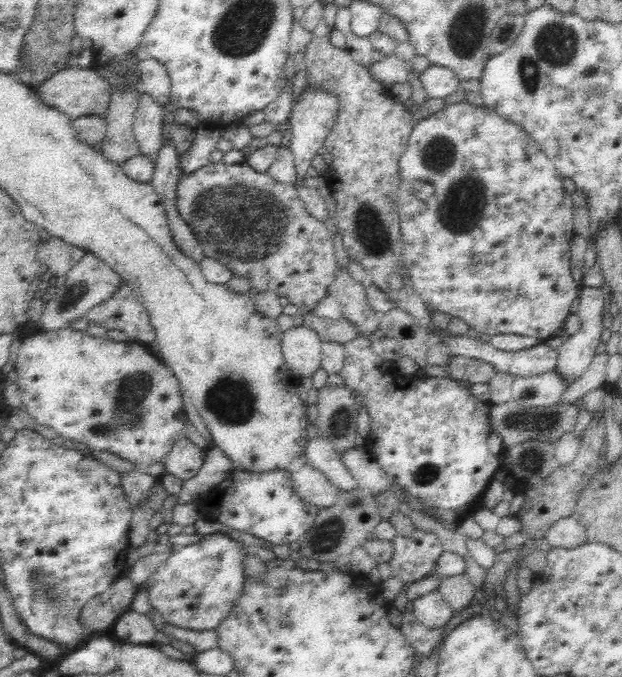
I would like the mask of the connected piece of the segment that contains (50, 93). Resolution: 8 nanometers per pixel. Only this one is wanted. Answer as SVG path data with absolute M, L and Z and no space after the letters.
M66 67L46 78L38 86L37 97L47 106L57 108L68 119L75 120L80 116L106 116L112 100L113 88L100 77L94 69Z

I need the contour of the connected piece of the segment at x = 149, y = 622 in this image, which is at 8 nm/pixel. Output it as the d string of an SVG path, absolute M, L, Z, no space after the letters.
M130 609L120 618L116 619L114 624L114 634L118 637L118 641L128 641L140 645L154 644L158 627L148 614L139 614Z

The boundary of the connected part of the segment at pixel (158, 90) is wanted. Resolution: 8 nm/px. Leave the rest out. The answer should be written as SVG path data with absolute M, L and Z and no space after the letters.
M155 58L141 60L138 63L142 90L152 96L163 109L172 103L172 82L169 79L166 67Z

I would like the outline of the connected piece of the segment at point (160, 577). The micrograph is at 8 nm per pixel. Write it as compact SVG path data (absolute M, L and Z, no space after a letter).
M214 532L202 536L196 543L174 549L144 584L148 586L150 604L165 622L171 622L178 629L208 631L218 628L244 594L247 578L243 562L250 554L255 554L255 550L226 532Z

